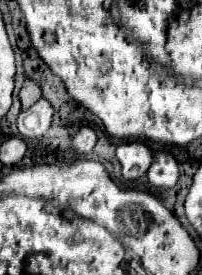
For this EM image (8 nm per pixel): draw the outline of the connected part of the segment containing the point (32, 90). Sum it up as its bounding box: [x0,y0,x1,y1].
[19,78,41,108]

